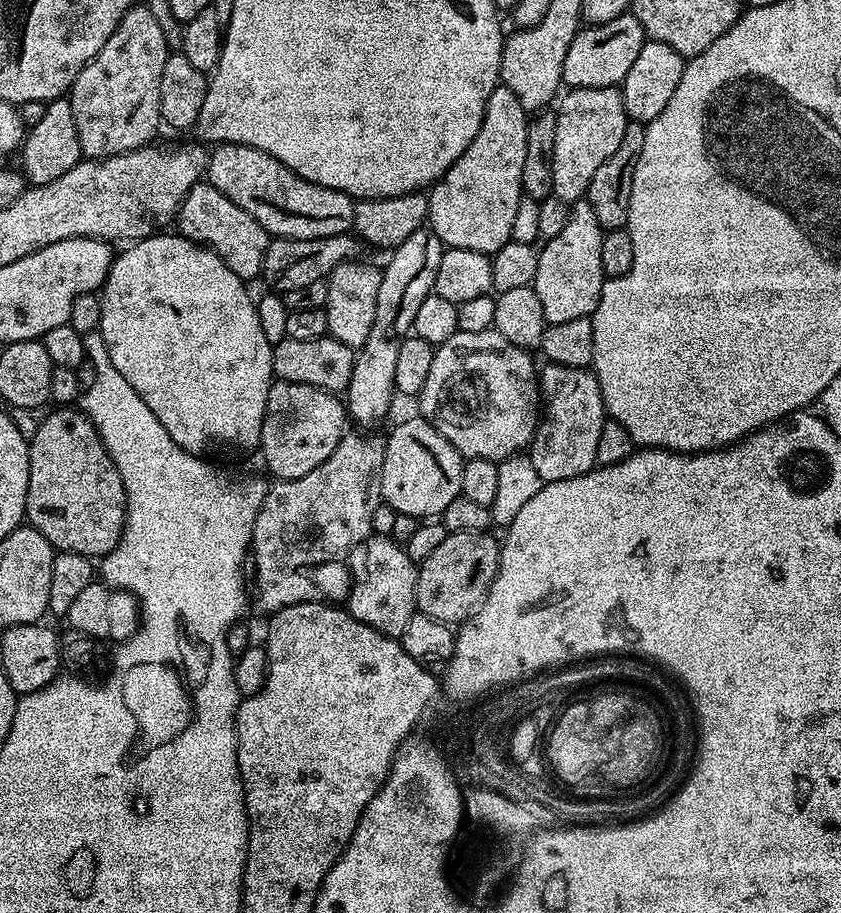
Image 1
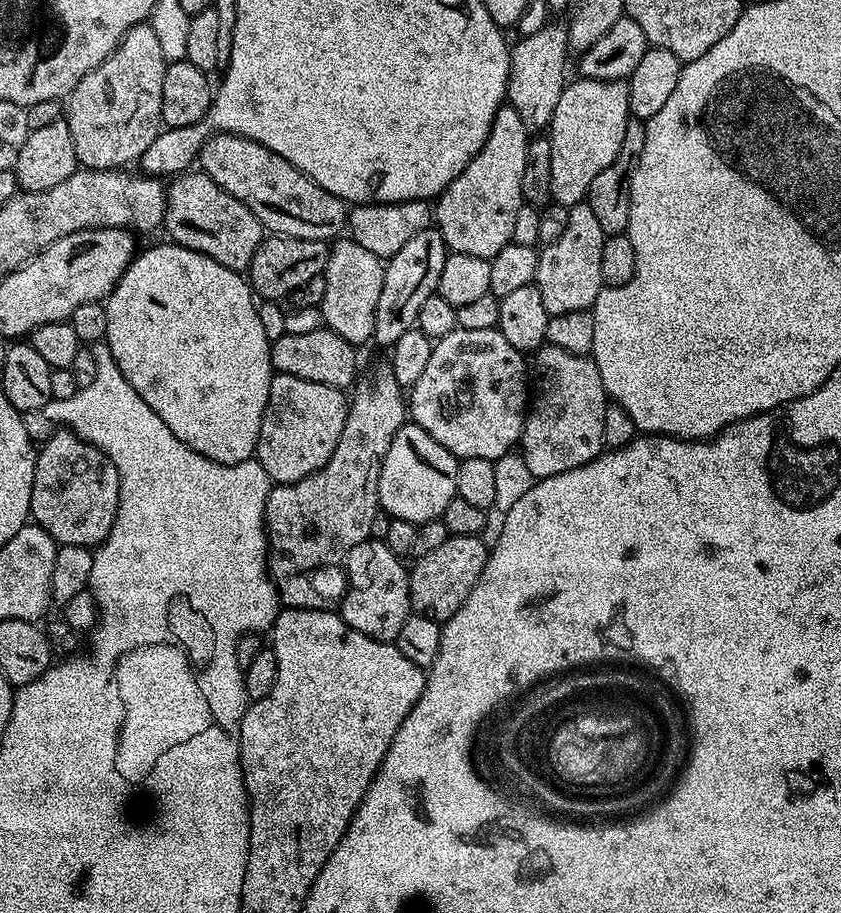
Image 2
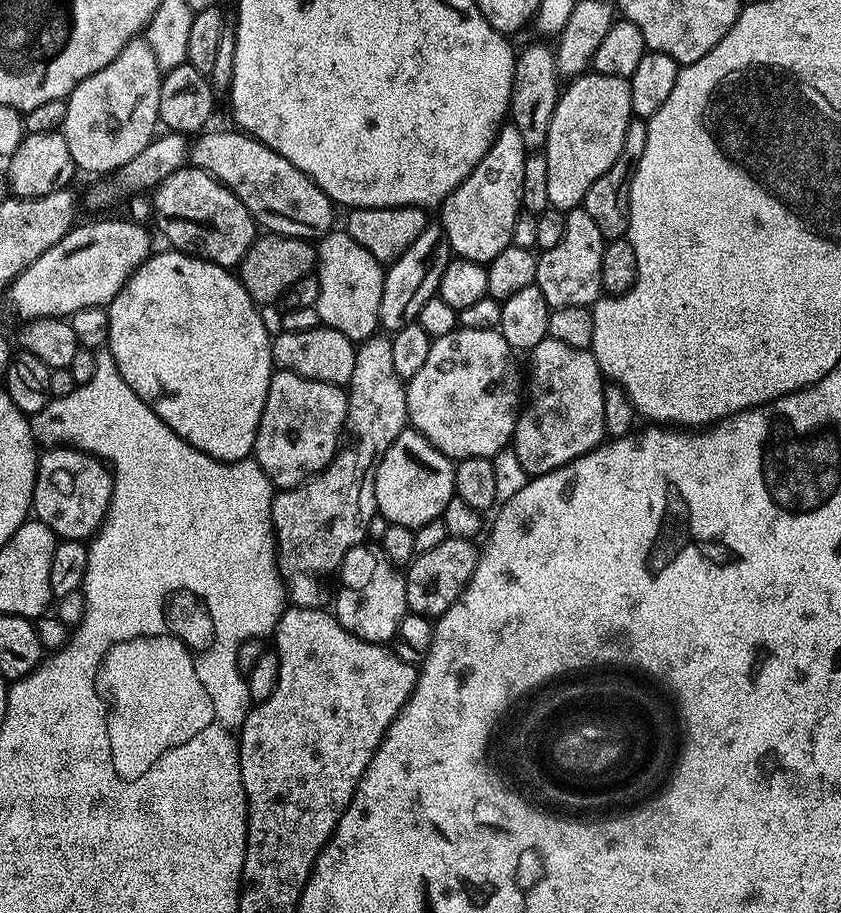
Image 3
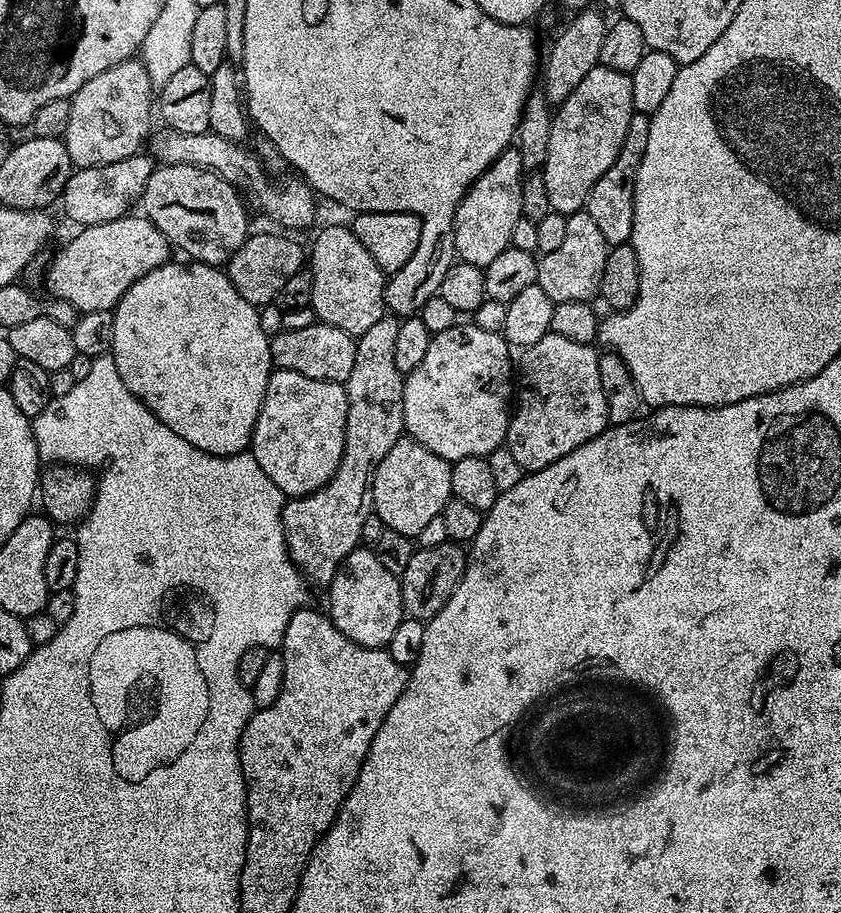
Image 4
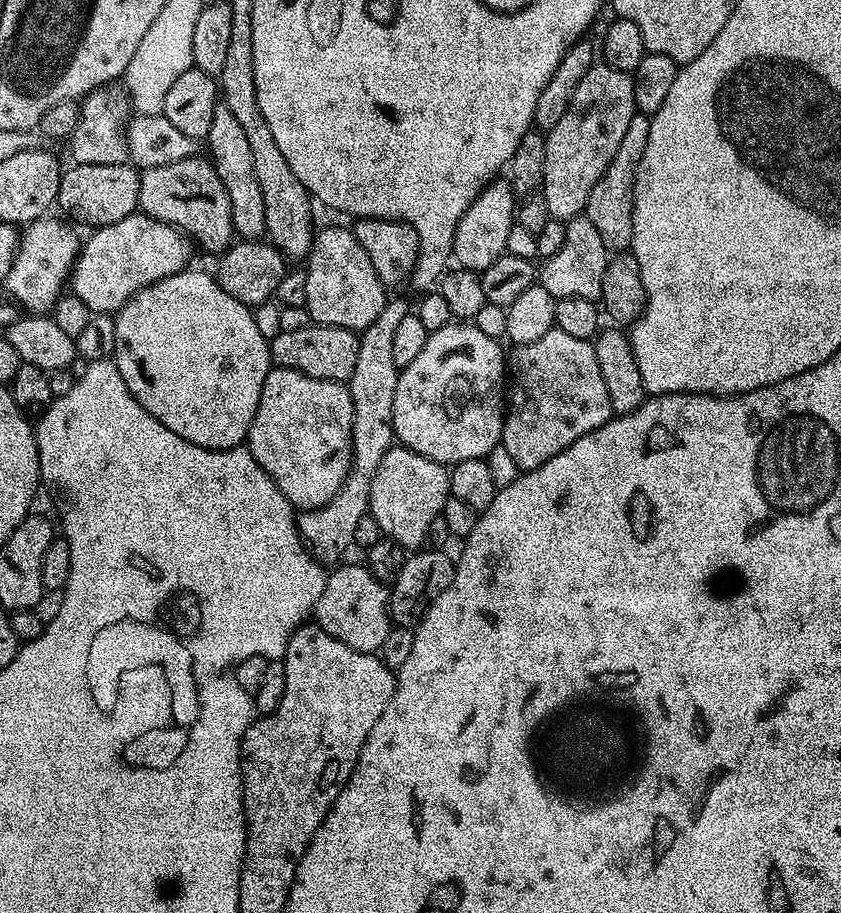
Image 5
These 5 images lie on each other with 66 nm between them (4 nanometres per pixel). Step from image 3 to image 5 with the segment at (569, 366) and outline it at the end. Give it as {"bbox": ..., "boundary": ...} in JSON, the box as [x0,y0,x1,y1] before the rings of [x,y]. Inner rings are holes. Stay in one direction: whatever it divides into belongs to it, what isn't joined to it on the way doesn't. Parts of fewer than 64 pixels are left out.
{"bbox":[500,327,612,470],"boundary":[[[555,327],[542,338],[517,344],[511,350],[506,368],[510,376],[512,372],[512,392],[510,388],[510,407],[500,438],[521,470],[542,466],[554,454],[578,442],[582,434],[590,434],[590,430],[598,430],[612,419],[610,394],[606,394],[592,340],[573,338],[566,330]]]}

